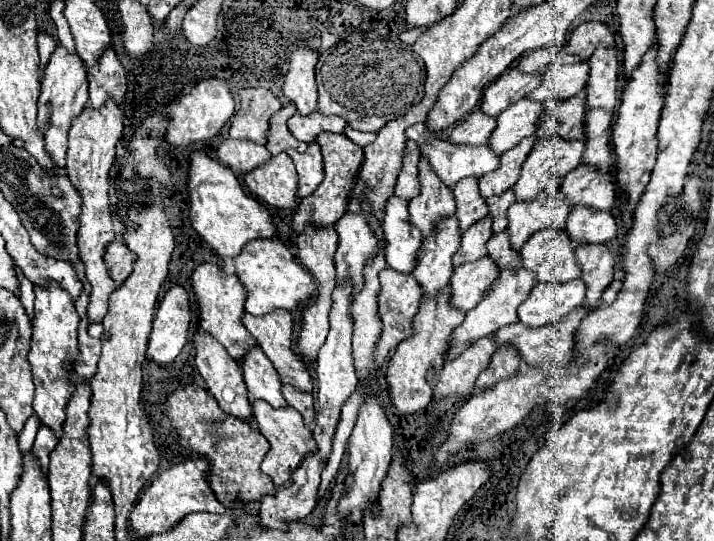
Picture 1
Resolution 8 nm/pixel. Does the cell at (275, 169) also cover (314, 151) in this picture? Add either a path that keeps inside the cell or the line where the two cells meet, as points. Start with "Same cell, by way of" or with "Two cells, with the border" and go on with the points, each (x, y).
Two cells, with the border (287, 152), (287, 155), (293, 160), (298, 173), (297, 195), (300, 199)

